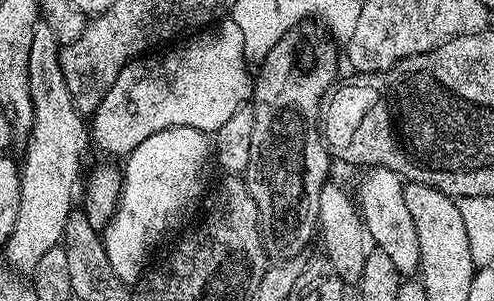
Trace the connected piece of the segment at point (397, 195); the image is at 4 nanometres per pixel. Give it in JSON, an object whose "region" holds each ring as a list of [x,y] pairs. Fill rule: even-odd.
{"region":[[[372,166],[365,171],[356,193],[356,205],[366,223],[366,233],[377,249],[388,252],[392,264],[403,276],[414,276],[420,270],[420,240],[416,240],[416,224],[408,204],[404,204],[406,191],[403,179],[387,166]]]}

